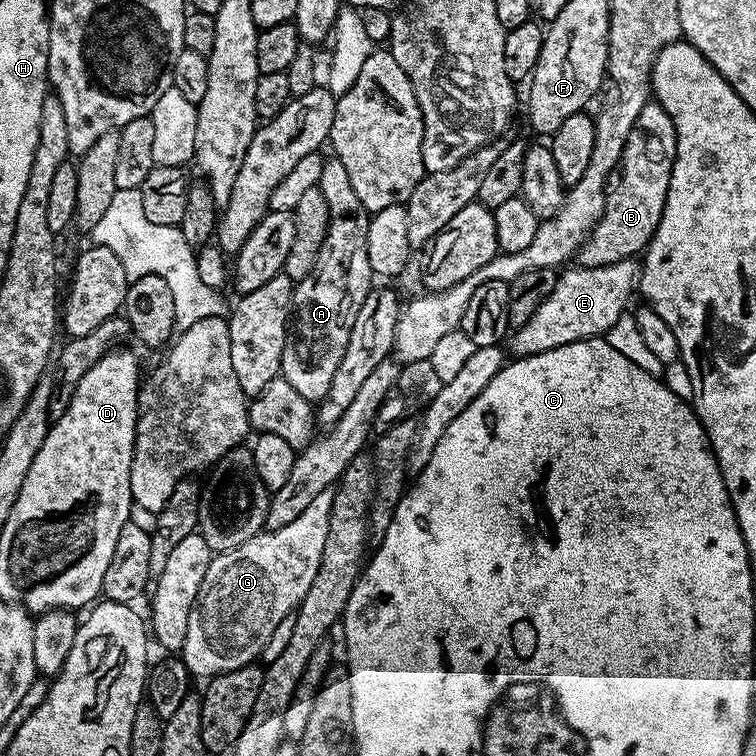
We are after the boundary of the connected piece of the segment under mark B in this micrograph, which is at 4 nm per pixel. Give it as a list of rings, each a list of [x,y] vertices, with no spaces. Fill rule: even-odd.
[[[649,102],[642,106],[638,119],[634,121],[634,130],[630,130],[630,138],[626,138],[618,172],[620,181],[616,189],[614,184],[607,193],[603,214],[578,249],[579,267],[608,266],[619,260],[639,257],[643,253],[662,218],[675,157],[674,122],[661,104]]]

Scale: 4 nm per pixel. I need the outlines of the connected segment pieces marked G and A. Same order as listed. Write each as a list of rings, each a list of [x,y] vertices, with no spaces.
[[[323,492],[318,494],[318,498],[314,498],[314,502],[310,502],[310,506],[306,506],[306,510],[302,510],[302,514],[298,514],[298,518],[294,518],[294,522],[290,522],[290,526],[262,531],[254,538],[242,542],[242,546],[213,555],[210,570],[206,570],[206,578],[202,578],[202,586],[198,586],[198,598],[194,598],[194,606],[190,610],[190,626],[186,626],[186,642],[182,649],[184,665],[193,677],[221,676],[224,672],[238,670],[242,666],[253,663],[259,657],[260,651],[264,649],[267,640],[270,638],[270,634],[274,634],[274,629],[278,627],[278,622],[282,622],[282,618],[295,613],[296,609],[300,607],[300,600],[306,594],[306,590],[310,590],[310,582],[314,582],[314,574],[318,574],[318,566],[322,562],[322,546],[326,546],[326,530],[330,530],[331,509],[332,492]]]
[[[325,159],[319,188],[329,203],[329,226],[310,274],[295,281],[288,337],[280,363],[282,379],[290,382],[302,398],[313,402],[326,398],[330,382],[334,382],[334,370],[338,370],[338,362],[346,354],[358,310],[374,287],[374,273],[366,255],[370,214],[358,202],[358,194],[354,194],[346,166],[340,160]]]

